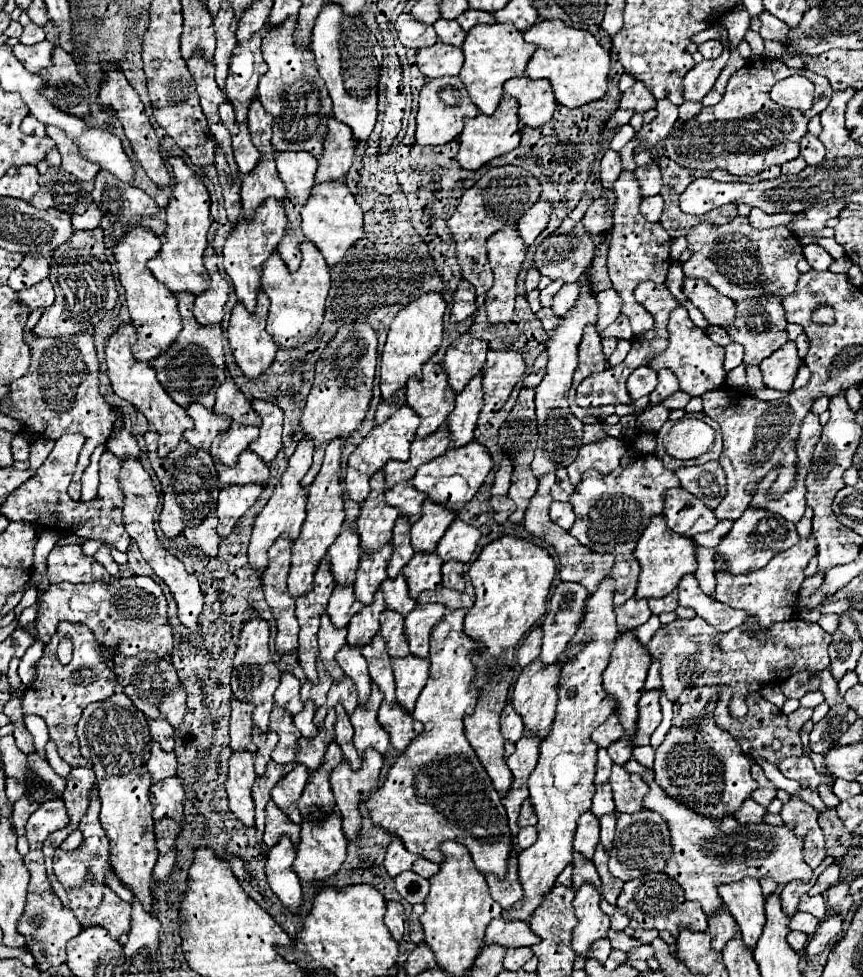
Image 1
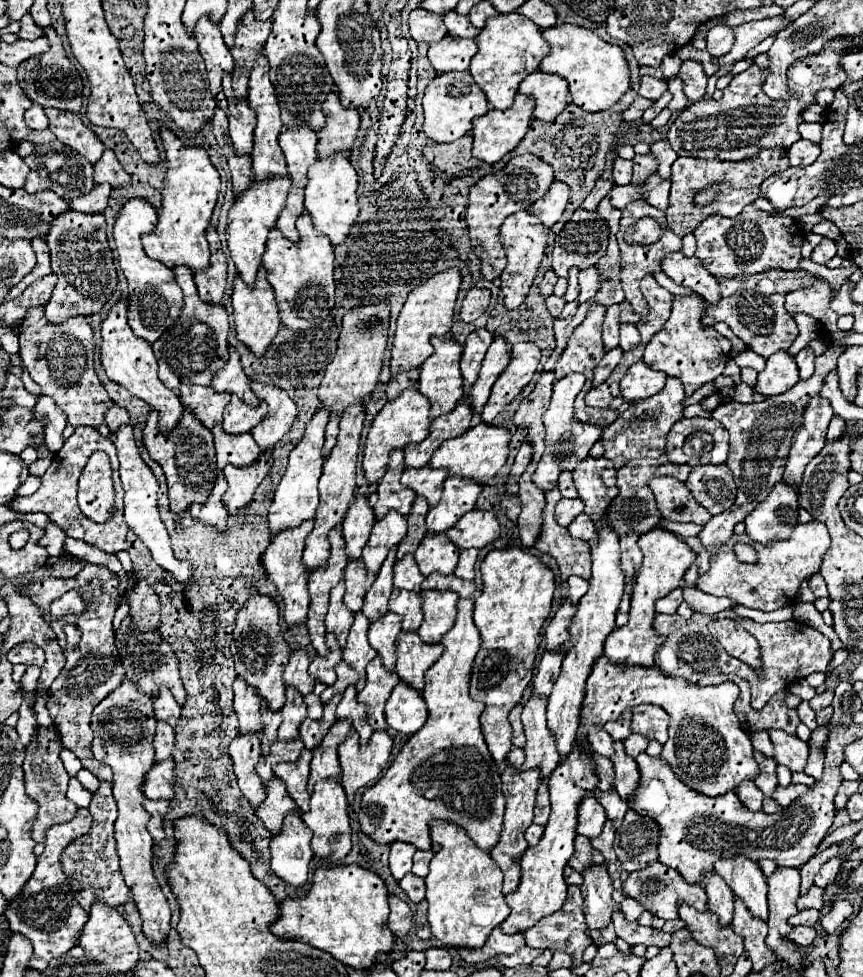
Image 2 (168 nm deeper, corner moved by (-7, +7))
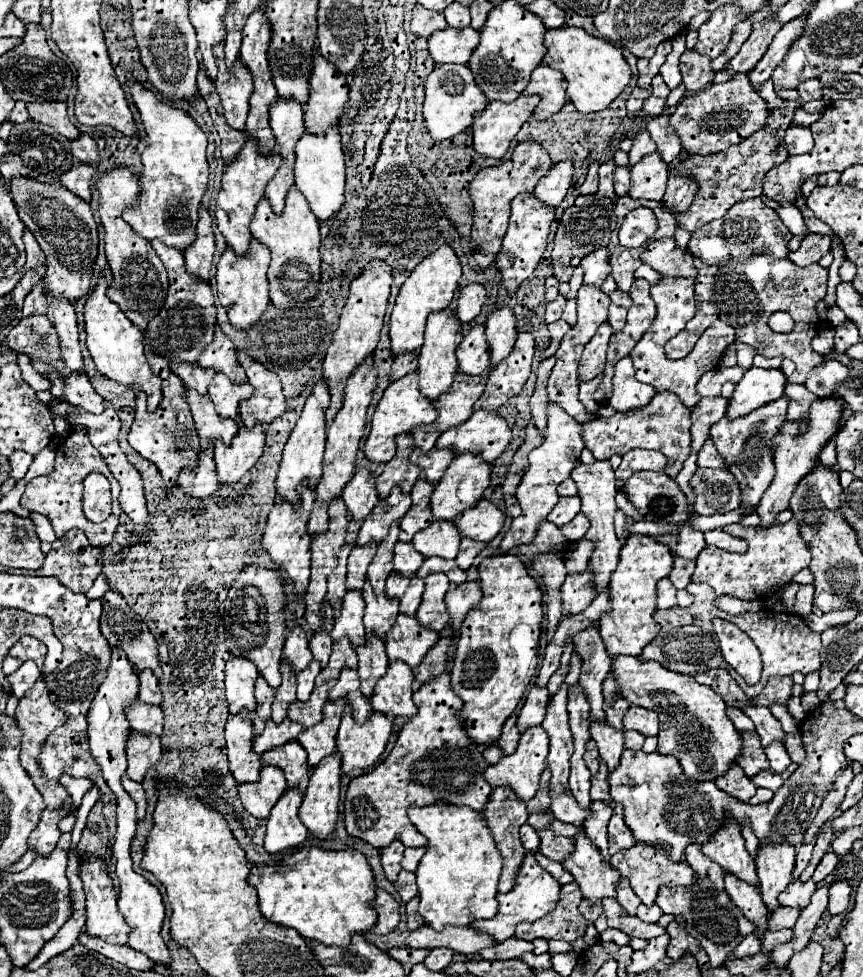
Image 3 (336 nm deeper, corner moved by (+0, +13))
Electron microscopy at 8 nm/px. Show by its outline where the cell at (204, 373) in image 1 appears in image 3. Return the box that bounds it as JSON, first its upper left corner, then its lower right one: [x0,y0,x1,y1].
[146,240,216,362]

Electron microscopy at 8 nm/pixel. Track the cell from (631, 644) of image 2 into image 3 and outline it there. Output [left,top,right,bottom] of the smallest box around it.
[600,534,674,656]

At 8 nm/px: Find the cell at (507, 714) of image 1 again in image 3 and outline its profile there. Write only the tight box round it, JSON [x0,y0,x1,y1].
[496,714,520,754]

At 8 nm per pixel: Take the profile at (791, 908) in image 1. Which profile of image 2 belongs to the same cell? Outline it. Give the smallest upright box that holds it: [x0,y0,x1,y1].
[801,844,837,894]

